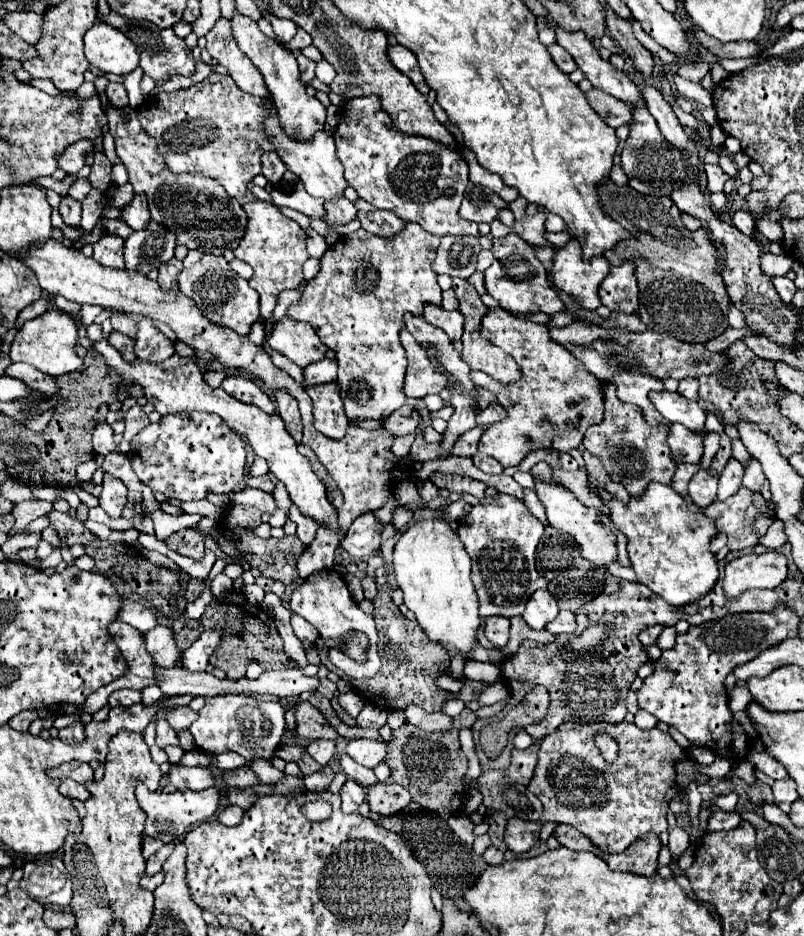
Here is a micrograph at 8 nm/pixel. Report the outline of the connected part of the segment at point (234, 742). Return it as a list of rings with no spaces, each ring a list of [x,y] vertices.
[[[248,695],[208,697],[204,709],[198,713],[198,719],[190,725],[190,733],[204,753],[220,755],[226,751],[234,751],[246,761],[270,761],[284,735],[284,709],[280,707],[280,703],[264,703]]]

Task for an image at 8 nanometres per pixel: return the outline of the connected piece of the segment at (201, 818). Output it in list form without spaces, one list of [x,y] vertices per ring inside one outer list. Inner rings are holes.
[[[141,781],[136,782],[136,797],[138,803],[142,807],[142,811],[146,813],[146,829],[144,833],[150,837],[158,837],[164,843],[172,843],[178,841],[182,835],[186,835],[190,831],[192,825],[200,825],[206,823],[208,819],[212,819],[218,809],[220,809],[220,789],[218,787],[210,787],[204,791],[176,791],[176,793],[150,793]]]

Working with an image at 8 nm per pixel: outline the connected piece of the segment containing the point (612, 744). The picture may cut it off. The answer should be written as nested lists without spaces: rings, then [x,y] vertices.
[[[598,733],[596,735],[596,745],[600,747],[600,751],[602,751],[602,755],[604,755],[606,761],[614,761],[616,759],[618,745],[616,745],[616,741],[608,733]]]

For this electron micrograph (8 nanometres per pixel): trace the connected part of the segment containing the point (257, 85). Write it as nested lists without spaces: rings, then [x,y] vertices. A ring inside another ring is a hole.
[[[220,17],[214,23],[214,27],[206,33],[206,41],[208,41],[206,49],[210,51],[210,55],[230,71],[230,77],[236,81],[240,89],[248,91],[250,95],[262,97],[262,99],[270,97],[260,71],[252,65],[252,61],[236,45],[228,19]]]

